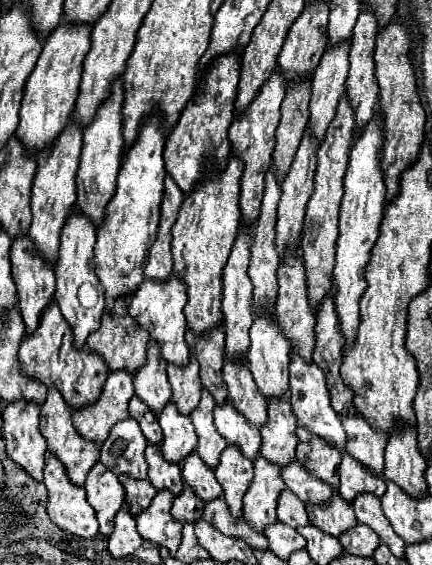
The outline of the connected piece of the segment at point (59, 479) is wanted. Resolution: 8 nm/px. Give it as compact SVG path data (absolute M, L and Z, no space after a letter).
M45 454L45 478L43 478L43 482L45 482L47 492L49 492L47 512L49 512L51 520L59 528L63 528L63 530L67 530L67 532L71 532L71 534L75 534L79 538L93 538L99 532L97 518L95 518L95 510L87 502L83 486L75 486L67 478L67 470L65 470L63 462L57 462L57 456L55 454Z

